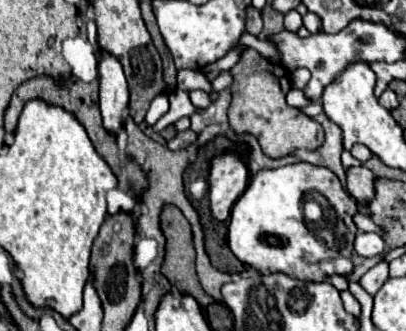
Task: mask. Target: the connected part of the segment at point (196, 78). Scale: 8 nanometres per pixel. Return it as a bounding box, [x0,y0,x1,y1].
[177,69,217,101]

